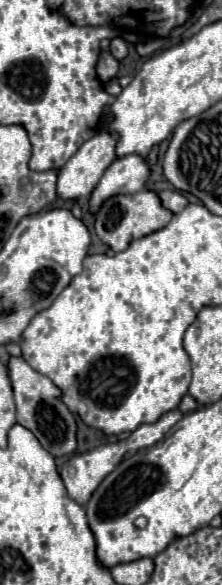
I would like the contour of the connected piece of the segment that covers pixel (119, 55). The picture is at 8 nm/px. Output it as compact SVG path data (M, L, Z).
M116 37L116 39L110 41L110 51L114 53L114 57L116 57L118 61L122 61L122 59L128 55L128 43L126 43L124 39Z

